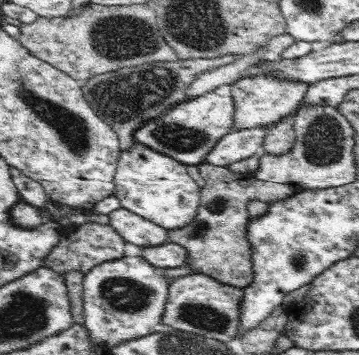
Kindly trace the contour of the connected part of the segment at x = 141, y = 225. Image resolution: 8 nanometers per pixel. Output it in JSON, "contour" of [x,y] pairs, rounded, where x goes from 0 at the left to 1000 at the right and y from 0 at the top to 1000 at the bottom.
{"contour":[[[334,586],[304,600],[309,639],[357,685],[390,696],[440,696],[468,685],[471,651],[457,639],[393,614],[354,589]]]}

